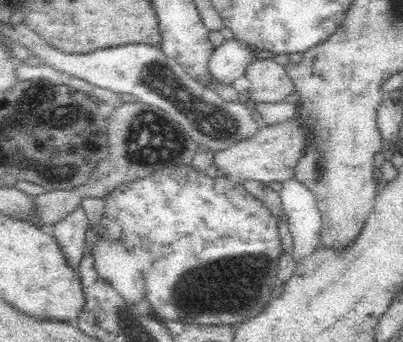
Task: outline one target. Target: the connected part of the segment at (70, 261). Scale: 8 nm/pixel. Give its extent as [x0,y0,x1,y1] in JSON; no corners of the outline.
[49,205,89,272]

